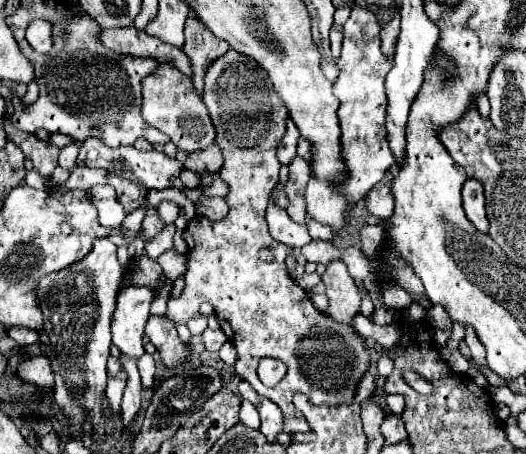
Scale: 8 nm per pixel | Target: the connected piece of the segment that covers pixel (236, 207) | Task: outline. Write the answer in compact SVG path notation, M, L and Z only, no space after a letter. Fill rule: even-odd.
M228 50L220 60L214 60L204 76L204 94L202 100L210 110L210 118L216 128L216 144L220 146L224 154L224 166L220 170L220 178L230 186L230 194L226 198L230 206L230 214L222 222L212 222L204 216L194 216L188 222L188 228L184 230L184 240L188 244L188 272L186 272L186 286L178 298L168 300L166 318L170 318L176 324L186 324L192 316L198 314L202 302L210 302L216 310L218 322L228 336L228 340L238 350L238 362L234 366L236 374L242 380L248 380L252 388L260 394L270 398L284 414L284 432L306 432L308 424L304 416L294 408L292 398L296 392L306 394L312 404L350 404L354 400L356 384L362 378L364 372L370 368L370 352L364 348L364 338L350 328L344 328L344 324L336 324L334 320L324 318L308 298L308 294L288 276L286 270L286 258L292 254L292 248L276 242L266 224L266 206L272 188L278 184L278 172L280 162L276 160L276 148L286 132L286 116L288 108L274 92L274 86L260 64L256 64L252 58L238 54L236 50ZM270 246L274 252L274 262L266 264L258 258L258 252ZM264 356L272 356L282 360L288 366L286 376L272 388L266 388L258 374L258 362Z

